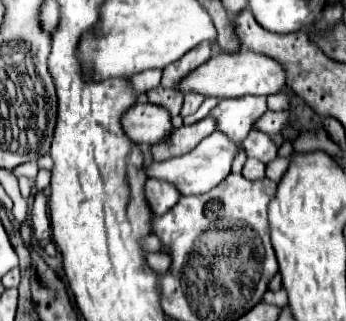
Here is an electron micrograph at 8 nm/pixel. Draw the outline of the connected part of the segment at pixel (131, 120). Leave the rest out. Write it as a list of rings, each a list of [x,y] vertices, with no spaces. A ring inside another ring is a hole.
[[[153,103],[133,105],[121,123],[125,125],[125,133],[129,133],[129,139],[137,141],[139,145],[155,145],[167,141],[173,133],[171,115],[165,111],[165,107]]]

